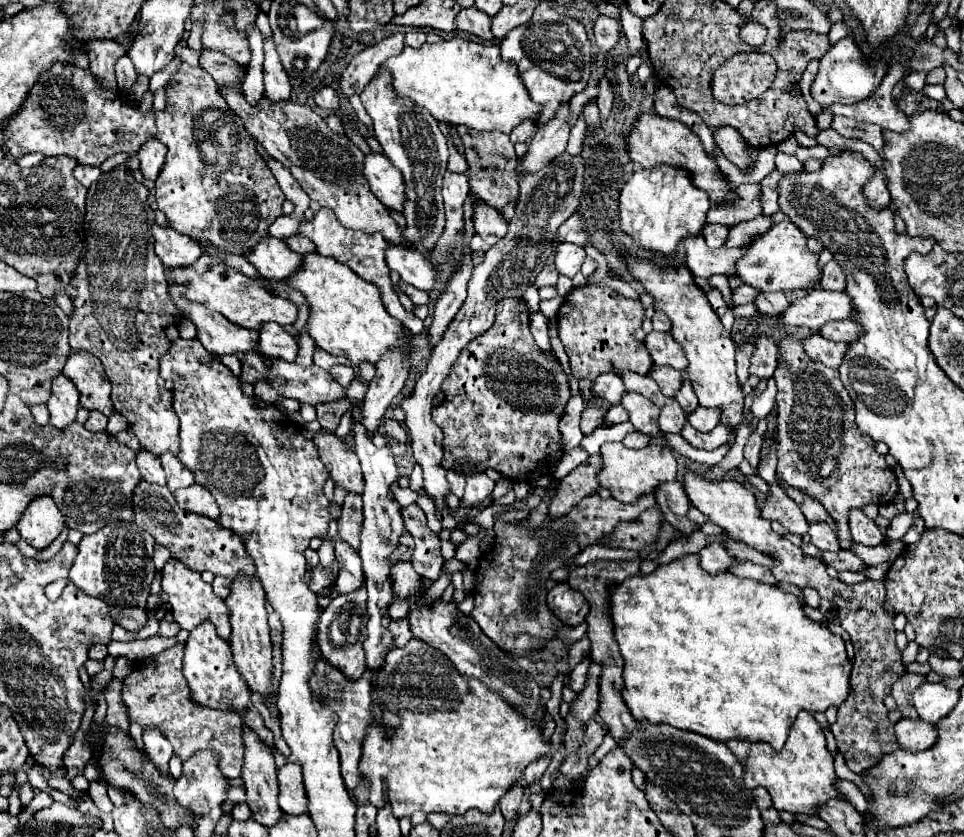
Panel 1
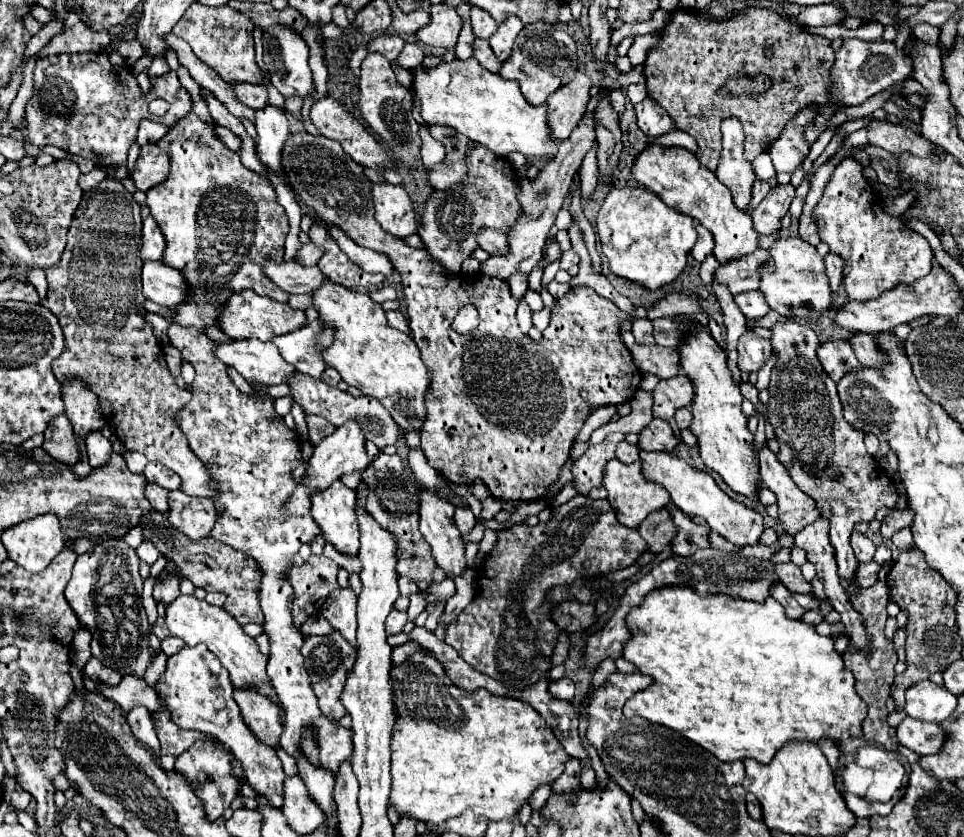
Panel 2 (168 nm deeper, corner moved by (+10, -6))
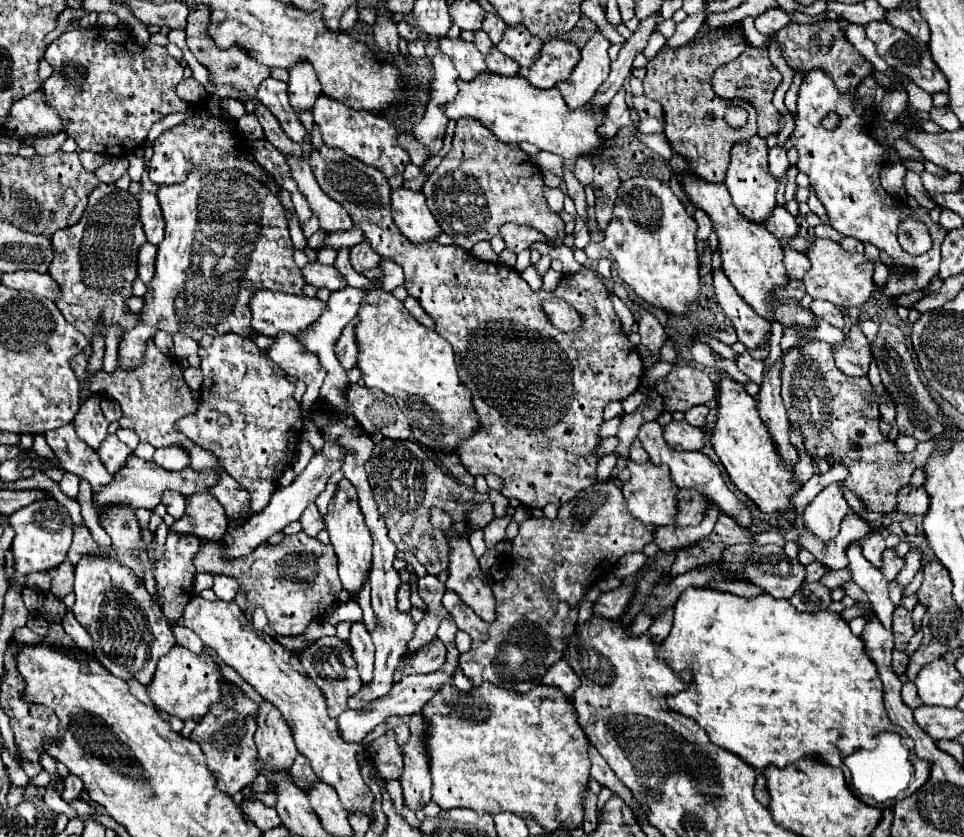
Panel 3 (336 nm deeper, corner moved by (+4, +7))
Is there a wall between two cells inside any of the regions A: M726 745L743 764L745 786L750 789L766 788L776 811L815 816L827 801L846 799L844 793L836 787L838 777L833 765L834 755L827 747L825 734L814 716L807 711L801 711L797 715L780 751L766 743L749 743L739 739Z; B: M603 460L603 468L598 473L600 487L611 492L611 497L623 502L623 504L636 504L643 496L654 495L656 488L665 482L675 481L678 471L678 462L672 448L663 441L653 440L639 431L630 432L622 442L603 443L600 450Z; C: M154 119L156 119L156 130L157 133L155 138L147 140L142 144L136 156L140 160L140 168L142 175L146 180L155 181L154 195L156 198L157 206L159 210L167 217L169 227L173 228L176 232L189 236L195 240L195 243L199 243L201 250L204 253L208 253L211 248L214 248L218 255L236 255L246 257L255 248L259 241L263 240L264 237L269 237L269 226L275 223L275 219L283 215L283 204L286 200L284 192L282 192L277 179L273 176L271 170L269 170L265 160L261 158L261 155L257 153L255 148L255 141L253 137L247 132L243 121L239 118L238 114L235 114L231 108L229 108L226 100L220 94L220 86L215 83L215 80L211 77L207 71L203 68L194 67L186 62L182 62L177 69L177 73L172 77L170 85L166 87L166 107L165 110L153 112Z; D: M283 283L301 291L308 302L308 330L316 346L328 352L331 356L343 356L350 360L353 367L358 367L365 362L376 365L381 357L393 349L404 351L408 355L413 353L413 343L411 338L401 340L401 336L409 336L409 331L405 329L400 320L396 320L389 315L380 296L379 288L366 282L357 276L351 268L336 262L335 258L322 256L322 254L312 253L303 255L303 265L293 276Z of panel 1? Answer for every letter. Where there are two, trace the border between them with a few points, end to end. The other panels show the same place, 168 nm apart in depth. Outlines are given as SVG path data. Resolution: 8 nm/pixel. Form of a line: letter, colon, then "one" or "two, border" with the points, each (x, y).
A: one
B: two, border (653, 440), (642, 448), (628, 447), (622, 442)
C: two, border (155, 138), (167, 148), (162, 170), (155, 181)
D: one

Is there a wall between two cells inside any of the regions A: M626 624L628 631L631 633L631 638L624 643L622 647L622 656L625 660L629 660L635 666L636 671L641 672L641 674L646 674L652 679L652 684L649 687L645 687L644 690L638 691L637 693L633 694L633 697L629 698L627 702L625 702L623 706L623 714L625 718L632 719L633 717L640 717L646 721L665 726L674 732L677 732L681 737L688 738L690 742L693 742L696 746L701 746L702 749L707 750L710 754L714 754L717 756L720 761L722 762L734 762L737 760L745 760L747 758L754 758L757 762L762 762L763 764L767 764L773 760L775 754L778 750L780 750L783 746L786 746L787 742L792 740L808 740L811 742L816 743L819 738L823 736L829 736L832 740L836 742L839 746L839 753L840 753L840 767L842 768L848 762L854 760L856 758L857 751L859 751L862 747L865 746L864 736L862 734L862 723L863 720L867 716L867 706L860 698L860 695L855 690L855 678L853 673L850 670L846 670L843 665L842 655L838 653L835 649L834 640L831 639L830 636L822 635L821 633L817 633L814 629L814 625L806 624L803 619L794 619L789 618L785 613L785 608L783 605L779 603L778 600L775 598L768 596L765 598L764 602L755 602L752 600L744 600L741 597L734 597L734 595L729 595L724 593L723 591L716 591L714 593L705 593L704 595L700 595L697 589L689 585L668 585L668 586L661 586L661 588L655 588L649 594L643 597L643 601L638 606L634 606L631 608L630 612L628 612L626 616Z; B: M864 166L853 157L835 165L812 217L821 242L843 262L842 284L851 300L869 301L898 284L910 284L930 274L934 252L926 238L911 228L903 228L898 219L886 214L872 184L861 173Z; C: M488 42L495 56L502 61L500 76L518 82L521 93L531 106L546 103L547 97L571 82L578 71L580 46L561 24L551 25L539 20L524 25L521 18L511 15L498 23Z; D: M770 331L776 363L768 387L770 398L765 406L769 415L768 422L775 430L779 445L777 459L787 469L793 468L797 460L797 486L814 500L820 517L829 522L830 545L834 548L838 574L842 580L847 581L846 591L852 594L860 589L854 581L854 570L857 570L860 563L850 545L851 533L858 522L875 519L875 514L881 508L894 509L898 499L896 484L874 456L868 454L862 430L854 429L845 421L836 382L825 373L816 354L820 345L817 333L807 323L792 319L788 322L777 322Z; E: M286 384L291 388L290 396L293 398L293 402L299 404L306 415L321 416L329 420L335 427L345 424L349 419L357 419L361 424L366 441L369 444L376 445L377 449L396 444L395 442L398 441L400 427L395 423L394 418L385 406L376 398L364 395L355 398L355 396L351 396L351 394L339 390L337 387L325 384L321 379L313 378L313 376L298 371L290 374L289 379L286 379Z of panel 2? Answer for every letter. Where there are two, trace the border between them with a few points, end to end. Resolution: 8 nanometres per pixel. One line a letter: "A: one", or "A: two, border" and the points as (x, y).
A: one
B: one
C: two, border (523, 24), (512, 43), (509, 54), (503, 61)
D: one
E: one

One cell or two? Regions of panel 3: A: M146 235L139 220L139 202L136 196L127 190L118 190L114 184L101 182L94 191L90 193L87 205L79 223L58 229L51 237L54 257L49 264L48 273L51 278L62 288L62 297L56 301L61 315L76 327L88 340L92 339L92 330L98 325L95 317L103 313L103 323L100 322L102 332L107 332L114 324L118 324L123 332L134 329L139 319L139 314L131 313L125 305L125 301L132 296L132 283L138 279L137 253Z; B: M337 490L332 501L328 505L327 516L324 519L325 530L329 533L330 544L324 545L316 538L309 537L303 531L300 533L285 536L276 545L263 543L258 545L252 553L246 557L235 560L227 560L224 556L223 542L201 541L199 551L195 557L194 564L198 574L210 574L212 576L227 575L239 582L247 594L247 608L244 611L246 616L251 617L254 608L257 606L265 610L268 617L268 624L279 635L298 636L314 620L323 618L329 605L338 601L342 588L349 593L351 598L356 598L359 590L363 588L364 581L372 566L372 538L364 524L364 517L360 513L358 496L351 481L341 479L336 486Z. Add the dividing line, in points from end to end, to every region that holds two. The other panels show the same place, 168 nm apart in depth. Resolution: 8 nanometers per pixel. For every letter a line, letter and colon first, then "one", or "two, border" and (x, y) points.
A: one
B: two, border (330, 544), (334, 551), (337, 575), (342, 587)

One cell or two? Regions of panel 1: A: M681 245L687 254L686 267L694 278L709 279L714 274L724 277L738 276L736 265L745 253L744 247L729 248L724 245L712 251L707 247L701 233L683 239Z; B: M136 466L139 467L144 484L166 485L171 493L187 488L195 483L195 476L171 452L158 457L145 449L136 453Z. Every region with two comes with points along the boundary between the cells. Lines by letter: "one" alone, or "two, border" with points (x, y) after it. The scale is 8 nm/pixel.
A: one
B: two, border (160, 457), (160, 466), (164, 472), (166, 484)

